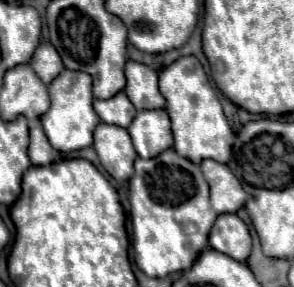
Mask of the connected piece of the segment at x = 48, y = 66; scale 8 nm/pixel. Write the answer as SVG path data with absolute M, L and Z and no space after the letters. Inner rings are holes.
M42 43L36 49L30 67L36 71L36 75L42 79L44 85L52 83L52 79L56 79L56 75L60 75L60 71L64 69L58 51L50 43Z

